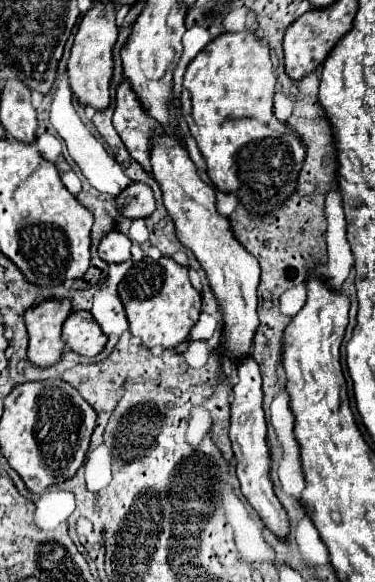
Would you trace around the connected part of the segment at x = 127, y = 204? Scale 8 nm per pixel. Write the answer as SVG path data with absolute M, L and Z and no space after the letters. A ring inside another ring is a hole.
M131 182L127 190L117 196L117 208L127 218L145 218L155 210L153 190L143 182Z

